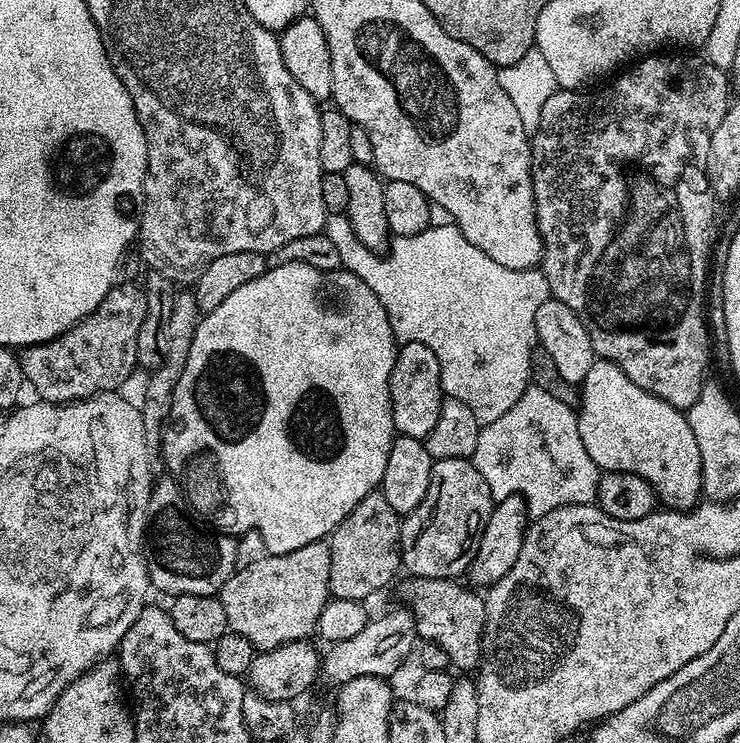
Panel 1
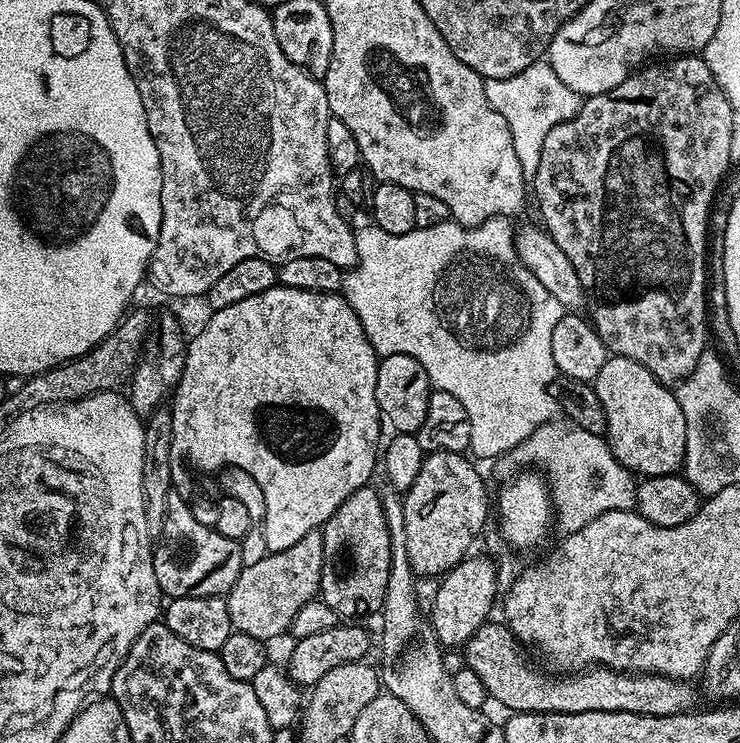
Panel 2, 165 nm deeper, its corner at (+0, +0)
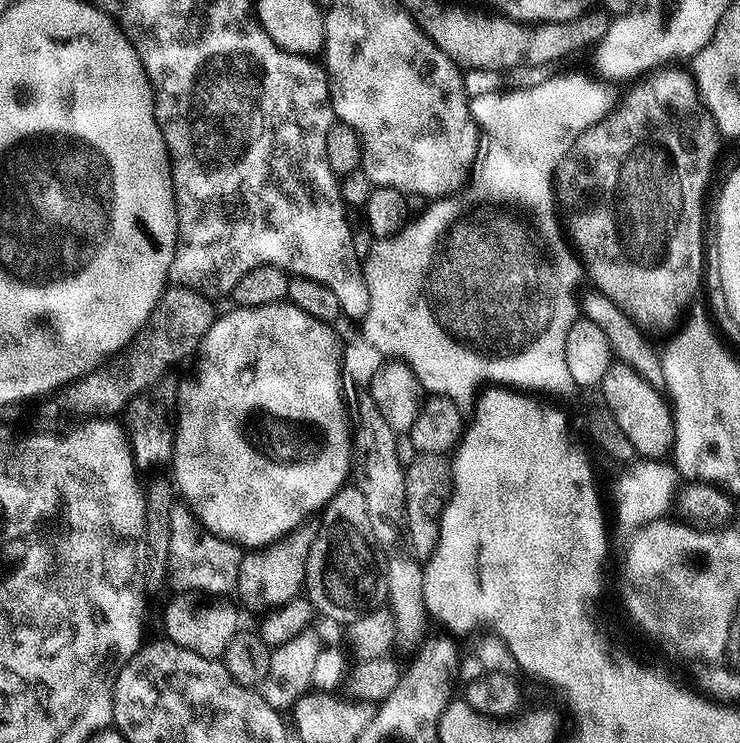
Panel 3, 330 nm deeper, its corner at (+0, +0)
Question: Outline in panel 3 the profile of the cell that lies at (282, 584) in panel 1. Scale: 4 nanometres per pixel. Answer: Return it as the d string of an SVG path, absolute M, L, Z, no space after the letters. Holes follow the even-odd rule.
M305 522L273 544L245 551L234 589L235 595L240 595L239 603L241 605L244 603L246 607L263 613L265 610L281 608L286 602L297 599L304 588L306 562L310 554L310 546L314 546L315 537L316 524Z

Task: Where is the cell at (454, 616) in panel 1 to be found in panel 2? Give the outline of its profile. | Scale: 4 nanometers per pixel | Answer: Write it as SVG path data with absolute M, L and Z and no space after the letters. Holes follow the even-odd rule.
M486 622L469 638L463 649L467 667L482 678L489 697L505 704L509 713L517 712L629 712L647 716L673 716L689 711L696 700L696 692L687 680L675 680L669 676L622 672L615 668L589 666L571 674L547 676L526 661L520 660L521 649L507 623Z

